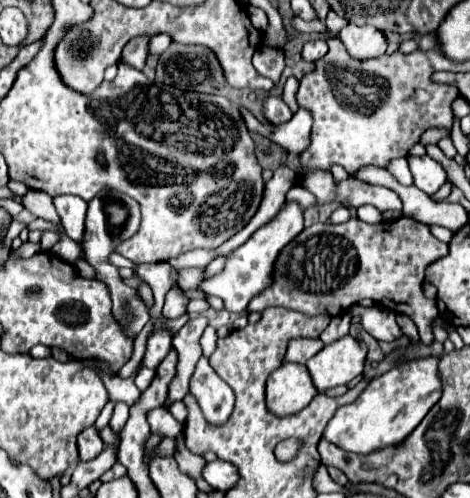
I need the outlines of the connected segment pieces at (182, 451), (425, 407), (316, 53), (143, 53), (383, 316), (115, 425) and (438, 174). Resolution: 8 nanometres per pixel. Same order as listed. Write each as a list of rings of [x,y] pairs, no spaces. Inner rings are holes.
[[[176,435],[174,459],[178,461],[180,469],[182,469],[186,475],[194,477],[194,479],[200,477],[200,471],[202,471],[202,467],[204,467],[204,463],[206,463],[206,461],[200,459],[198,455],[190,453],[190,449],[186,449],[186,445],[184,445],[184,435]]]
[[[438,357],[402,363],[402,367],[394,367],[388,373],[374,377],[352,405],[340,407],[330,419],[324,439],[358,455],[368,455],[382,447],[400,443],[426,417],[440,395],[442,381],[438,377]]]
[[[312,39],[304,43],[304,49],[302,49],[302,57],[310,63],[314,63],[316,59],[322,59],[326,53],[328,53],[328,45],[324,39]]]
[[[146,35],[130,39],[122,51],[122,61],[128,65],[134,65],[136,69],[142,71],[146,57],[148,57],[148,45],[150,45],[150,37],[146,37]]]
[[[380,305],[374,307],[352,307],[350,313],[360,315],[362,327],[378,341],[396,341],[402,337],[402,329],[396,323],[396,313],[390,309],[382,309]]]
[[[116,403],[116,409],[114,409],[114,415],[110,419],[110,427],[114,433],[120,433],[124,423],[128,419],[128,405],[126,403]]]
[[[428,155],[408,157],[408,161],[410,161],[410,171],[414,175],[414,185],[426,195],[434,195],[446,183],[446,171],[442,169],[440,163],[436,163]]]

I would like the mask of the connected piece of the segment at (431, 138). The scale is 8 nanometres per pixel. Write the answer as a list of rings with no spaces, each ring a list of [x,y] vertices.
[[[428,129],[428,131],[422,135],[420,143],[422,143],[422,145],[438,143],[438,141],[440,141],[442,137],[446,137],[446,135],[450,135],[450,131],[448,131],[448,129]]]

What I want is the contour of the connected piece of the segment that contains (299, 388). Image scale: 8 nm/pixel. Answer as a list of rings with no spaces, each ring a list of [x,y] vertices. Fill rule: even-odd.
[[[284,363],[268,377],[266,383],[266,405],[278,417],[302,411],[316,395],[318,389],[304,365]]]

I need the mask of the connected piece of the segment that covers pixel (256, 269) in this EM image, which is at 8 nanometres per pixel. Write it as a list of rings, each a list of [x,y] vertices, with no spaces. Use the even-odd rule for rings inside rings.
[[[286,203],[284,209],[278,211],[278,215],[266,223],[264,227],[260,227],[242,247],[238,247],[228,259],[224,269],[212,277],[206,279],[198,285],[198,291],[204,291],[208,295],[216,295],[224,301],[224,309],[231,313],[244,313],[250,299],[256,297],[258,293],[262,293],[262,289],[268,289],[272,285],[272,273],[274,273],[274,261],[278,259],[278,253],[284,249],[284,245],[288,245],[300,231],[304,229],[304,217],[302,217],[302,209],[298,207],[298,203]]]

